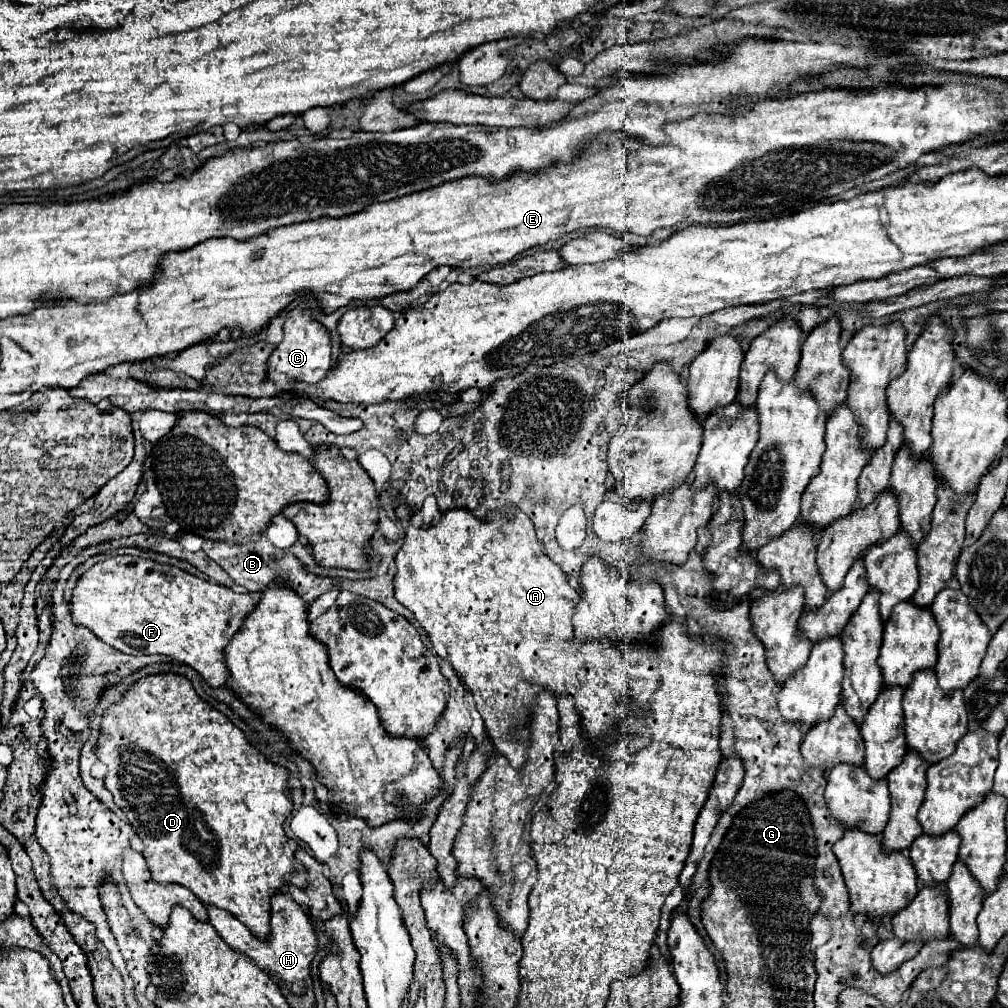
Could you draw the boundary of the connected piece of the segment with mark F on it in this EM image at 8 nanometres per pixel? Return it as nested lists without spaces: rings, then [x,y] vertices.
[[[124,555],[124,563],[106,559],[90,567],[76,581],[68,605],[74,625],[90,629],[106,645],[130,655],[168,655],[196,669],[212,687],[222,687],[228,677],[224,647],[254,609],[256,599],[178,567]]]

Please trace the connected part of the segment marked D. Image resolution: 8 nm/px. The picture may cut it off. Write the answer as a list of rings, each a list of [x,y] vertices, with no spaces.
[[[158,673],[158,675],[146,675],[132,683],[128,691],[122,695],[118,703],[114,703],[110,709],[104,711],[102,723],[100,723],[100,735],[94,747],[94,753],[98,761],[102,761],[108,767],[108,773],[104,777],[104,787],[114,795],[114,803],[128,815],[128,823],[136,829],[140,839],[144,841],[144,859],[148,863],[148,869],[156,883],[180,883],[188,887],[202,903],[216,905],[220,909],[230,911],[236,915],[256,937],[268,935],[268,921],[270,921],[270,897],[278,893],[290,879],[290,871],[294,869],[294,851],[290,849],[288,837],[284,833],[284,821],[292,813],[292,791],[288,787],[290,771],[282,765],[272,763],[264,753],[260,753],[254,745],[248,743],[244,731],[234,725],[224,713],[210,707],[204,699],[200,699],[190,683],[188,677],[178,673]]]

